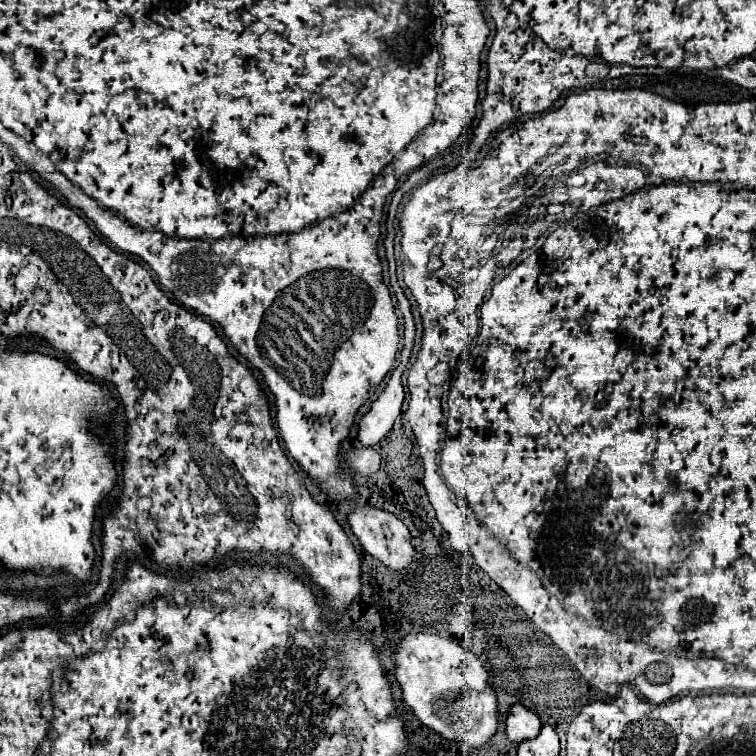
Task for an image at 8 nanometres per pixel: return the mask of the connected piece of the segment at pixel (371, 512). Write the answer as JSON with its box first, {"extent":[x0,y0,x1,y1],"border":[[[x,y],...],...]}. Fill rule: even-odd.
{"extent":[347,505,415,571],"border":[[[365,505],[365,507],[355,509],[347,519],[349,519],[349,525],[351,525],[353,533],[357,535],[357,539],[361,541],[363,549],[369,555],[373,555],[383,565],[387,565],[389,569],[395,569],[395,571],[403,571],[411,565],[413,555],[415,555],[415,549],[411,545],[411,533],[405,527],[405,523],[399,521],[393,513],[387,513],[387,511],[381,511],[377,507]]]}

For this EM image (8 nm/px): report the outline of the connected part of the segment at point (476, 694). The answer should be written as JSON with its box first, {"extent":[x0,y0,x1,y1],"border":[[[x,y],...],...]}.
{"extent":[393,633,499,747],"border":[[[411,633],[401,641],[397,653],[393,655],[393,661],[397,665],[395,677],[403,689],[403,699],[423,725],[427,725],[429,729],[433,729],[435,733],[449,741],[457,741],[471,747],[487,745],[489,739],[497,733],[499,725],[497,695],[491,685],[489,673],[471,651],[465,651],[451,639],[443,639],[429,633]]]}

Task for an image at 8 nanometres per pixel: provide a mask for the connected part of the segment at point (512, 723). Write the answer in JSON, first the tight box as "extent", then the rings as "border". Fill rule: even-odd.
{"extent":[505,705,541,745],"border":[[[513,705],[507,715],[507,721],[505,721],[507,737],[515,745],[523,743],[527,739],[535,739],[535,735],[539,735],[539,725],[541,725],[539,717],[523,705]]]}

